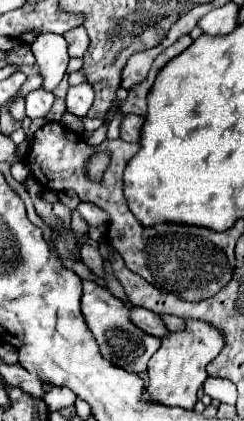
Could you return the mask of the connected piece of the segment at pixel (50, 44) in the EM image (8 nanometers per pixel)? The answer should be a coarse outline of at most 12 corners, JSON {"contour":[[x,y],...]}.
{"contour":[[40,33],[32,43],[44,87],[52,91],[68,67],[66,41]]}

